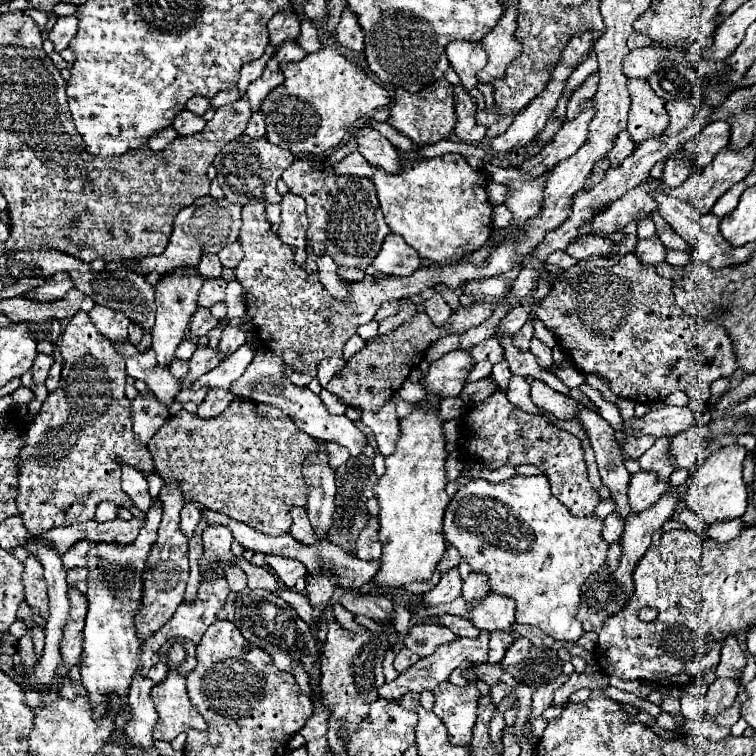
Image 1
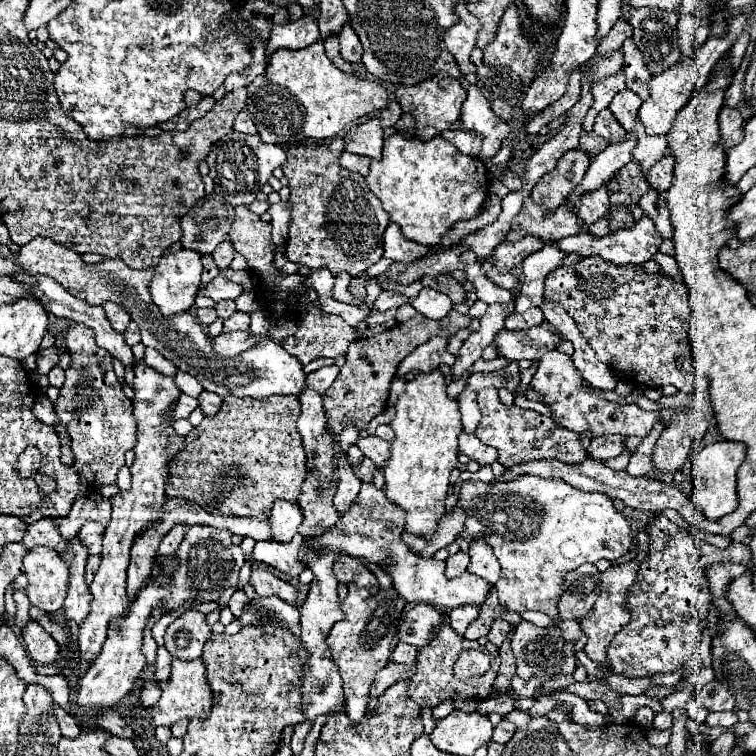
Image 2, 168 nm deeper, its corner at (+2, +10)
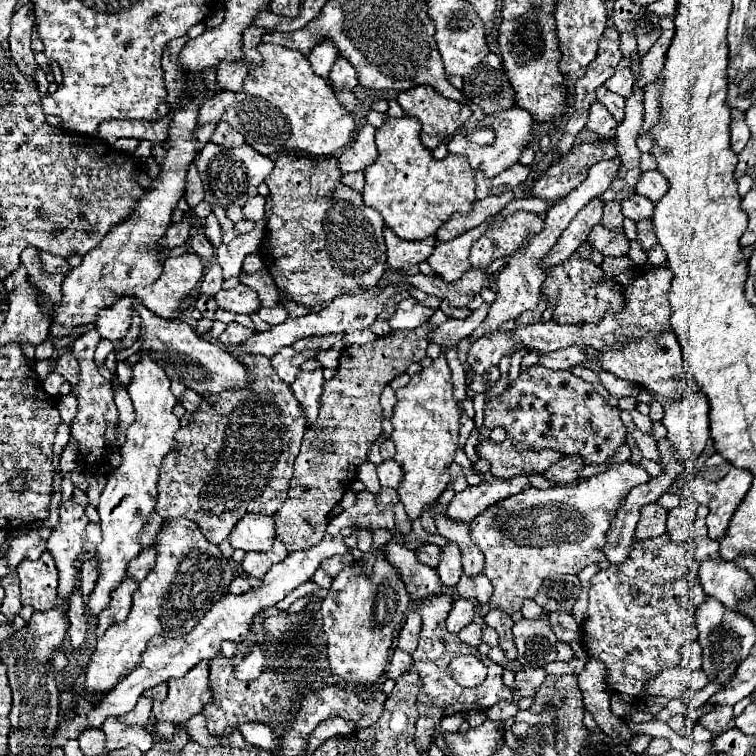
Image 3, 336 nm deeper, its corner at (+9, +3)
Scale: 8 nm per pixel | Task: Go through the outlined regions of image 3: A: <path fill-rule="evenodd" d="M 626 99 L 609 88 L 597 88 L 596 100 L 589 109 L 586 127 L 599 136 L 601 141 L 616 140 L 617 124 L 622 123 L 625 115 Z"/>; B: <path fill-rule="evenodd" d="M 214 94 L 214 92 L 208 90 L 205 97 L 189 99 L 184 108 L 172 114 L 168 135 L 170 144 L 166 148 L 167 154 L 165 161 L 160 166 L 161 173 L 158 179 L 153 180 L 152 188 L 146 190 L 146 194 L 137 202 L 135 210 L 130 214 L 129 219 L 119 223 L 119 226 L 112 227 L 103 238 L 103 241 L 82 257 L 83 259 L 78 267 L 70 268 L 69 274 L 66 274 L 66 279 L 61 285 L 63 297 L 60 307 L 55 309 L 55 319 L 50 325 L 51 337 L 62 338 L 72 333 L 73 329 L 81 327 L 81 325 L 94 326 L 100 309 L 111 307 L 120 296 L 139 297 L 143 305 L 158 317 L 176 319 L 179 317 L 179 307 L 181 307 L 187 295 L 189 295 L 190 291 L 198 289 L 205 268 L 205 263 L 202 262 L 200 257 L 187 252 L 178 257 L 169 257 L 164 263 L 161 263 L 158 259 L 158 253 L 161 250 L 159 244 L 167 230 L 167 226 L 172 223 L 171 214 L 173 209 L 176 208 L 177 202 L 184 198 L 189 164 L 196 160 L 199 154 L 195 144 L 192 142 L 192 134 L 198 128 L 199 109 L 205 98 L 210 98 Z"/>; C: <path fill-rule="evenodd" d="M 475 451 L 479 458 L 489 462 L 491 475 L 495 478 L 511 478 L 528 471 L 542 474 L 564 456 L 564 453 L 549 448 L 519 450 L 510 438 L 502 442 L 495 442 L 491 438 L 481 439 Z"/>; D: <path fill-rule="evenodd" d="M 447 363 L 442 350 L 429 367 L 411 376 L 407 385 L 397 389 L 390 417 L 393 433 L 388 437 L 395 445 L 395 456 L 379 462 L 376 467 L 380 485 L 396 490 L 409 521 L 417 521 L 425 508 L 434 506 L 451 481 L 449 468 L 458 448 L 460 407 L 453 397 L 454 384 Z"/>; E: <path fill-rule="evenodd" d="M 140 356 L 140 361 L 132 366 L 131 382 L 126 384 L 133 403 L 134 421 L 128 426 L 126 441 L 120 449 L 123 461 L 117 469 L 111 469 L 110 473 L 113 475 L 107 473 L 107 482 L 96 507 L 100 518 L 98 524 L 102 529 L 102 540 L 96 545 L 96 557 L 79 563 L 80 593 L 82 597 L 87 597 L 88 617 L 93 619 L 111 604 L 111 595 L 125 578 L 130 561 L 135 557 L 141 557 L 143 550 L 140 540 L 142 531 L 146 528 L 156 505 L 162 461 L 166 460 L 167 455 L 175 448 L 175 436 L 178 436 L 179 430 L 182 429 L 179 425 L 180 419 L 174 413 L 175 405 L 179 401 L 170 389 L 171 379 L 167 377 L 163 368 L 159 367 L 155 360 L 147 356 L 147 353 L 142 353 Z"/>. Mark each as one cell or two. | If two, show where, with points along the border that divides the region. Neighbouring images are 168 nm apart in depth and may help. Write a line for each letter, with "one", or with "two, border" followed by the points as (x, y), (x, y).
A: two, border (596, 100), (606, 111), (617, 123)
B: two, border (162, 263), (158, 276), (148, 284), (137, 285), (131, 291), (132, 295)
C: one
D: two, border (391, 458), (398, 463), (402, 471), (401, 479), (396, 489)
E: two, border (95, 557), (97, 569), (95, 584), (91, 592), (86, 596)

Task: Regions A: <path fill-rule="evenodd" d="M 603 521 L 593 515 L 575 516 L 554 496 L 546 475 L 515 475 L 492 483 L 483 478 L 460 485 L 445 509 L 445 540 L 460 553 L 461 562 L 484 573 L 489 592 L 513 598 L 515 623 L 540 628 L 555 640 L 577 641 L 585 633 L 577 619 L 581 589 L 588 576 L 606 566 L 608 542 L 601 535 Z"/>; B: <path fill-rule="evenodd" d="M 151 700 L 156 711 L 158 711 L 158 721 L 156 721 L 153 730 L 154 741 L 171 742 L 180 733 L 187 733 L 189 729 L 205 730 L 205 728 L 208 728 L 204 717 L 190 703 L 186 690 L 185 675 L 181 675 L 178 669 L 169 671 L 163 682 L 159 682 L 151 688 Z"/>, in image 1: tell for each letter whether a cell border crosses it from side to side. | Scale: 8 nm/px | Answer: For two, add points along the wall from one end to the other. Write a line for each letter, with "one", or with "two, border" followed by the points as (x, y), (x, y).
A: one
B: one

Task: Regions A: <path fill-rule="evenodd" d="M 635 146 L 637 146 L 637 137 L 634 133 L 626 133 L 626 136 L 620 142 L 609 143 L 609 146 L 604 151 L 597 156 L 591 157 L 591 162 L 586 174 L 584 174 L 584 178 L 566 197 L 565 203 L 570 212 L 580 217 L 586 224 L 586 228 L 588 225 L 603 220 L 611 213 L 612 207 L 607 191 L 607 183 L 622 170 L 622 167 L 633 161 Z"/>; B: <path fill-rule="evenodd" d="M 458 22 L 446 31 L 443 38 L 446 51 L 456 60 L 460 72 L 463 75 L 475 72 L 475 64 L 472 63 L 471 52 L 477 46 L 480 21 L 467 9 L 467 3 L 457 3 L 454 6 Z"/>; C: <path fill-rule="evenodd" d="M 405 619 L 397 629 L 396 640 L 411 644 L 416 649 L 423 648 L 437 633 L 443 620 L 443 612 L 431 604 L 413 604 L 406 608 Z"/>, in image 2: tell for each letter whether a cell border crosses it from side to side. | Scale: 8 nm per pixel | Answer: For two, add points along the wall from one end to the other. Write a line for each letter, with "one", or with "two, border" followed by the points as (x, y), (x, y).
A: two, border (606, 185), (601, 185), (597, 189), (589, 191), (581, 199), (575, 212)
B: one
C: one

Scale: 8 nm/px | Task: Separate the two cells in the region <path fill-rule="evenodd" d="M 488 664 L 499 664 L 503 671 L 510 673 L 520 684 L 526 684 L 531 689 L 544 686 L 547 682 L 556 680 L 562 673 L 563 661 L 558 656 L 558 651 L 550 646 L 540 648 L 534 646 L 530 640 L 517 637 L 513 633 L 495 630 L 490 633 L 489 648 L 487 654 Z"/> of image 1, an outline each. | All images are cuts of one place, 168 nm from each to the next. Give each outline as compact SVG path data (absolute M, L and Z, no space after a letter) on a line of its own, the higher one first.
M495 630L490 633L489 648L487 654L488 664L499 664L506 650L512 646L517 636L512 634L507 634L507 632L501 632L500 630Z
M517 637L499 665L517 682L535 690L563 674L562 663L562 658L554 648L536 647L527 638Z

